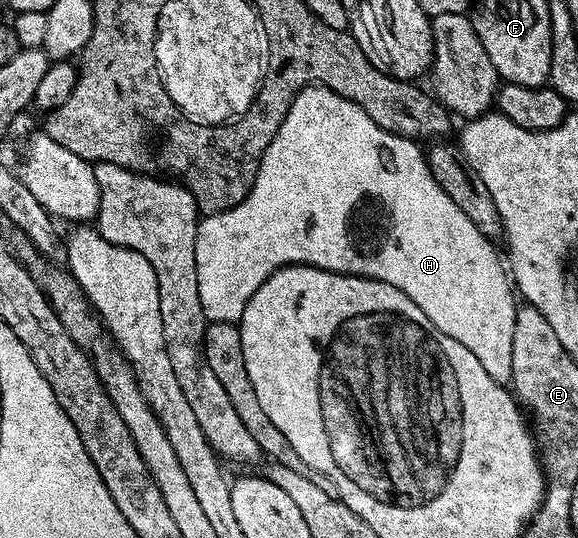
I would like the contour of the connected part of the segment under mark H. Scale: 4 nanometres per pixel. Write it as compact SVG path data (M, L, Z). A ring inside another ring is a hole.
M308 86L290 104L290 112L286 112L286 120L278 128L274 140L266 148L266 152L260 161L260 167L256 173L254 184L246 196L234 208L230 208L221 214L209 214L201 217L196 223L196 232L199 238L198 265L200 267L200 299L202 300L202 312L204 315L215 318L219 322L239 323L240 314L246 308L250 296L262 288L262 284L272 275L275 270L280 270L284 266L313 266L329 270L335 274L353 274L359 278L373 278L382 280L398 292L406 292L426 316L430 316L430 324L438 328L438 332L446 332L458 344L464 348L470 348L474 356L482 363L482 368L494 376L494 380L508 384L512 381L512 369L514 368L514 320L518 309L518 298L511 289L504 290L510 284L510 274L506 269L505 259L495 250L493 239L487 238L478 228L474 228L473 222L462 213L462 208L454 204L449 196L435 182L428 167L428 159L425 151L419 150L417 143L410 138L399 138L396 134L386 132L366 116L366 112L358 104L338 96L325 86Z

